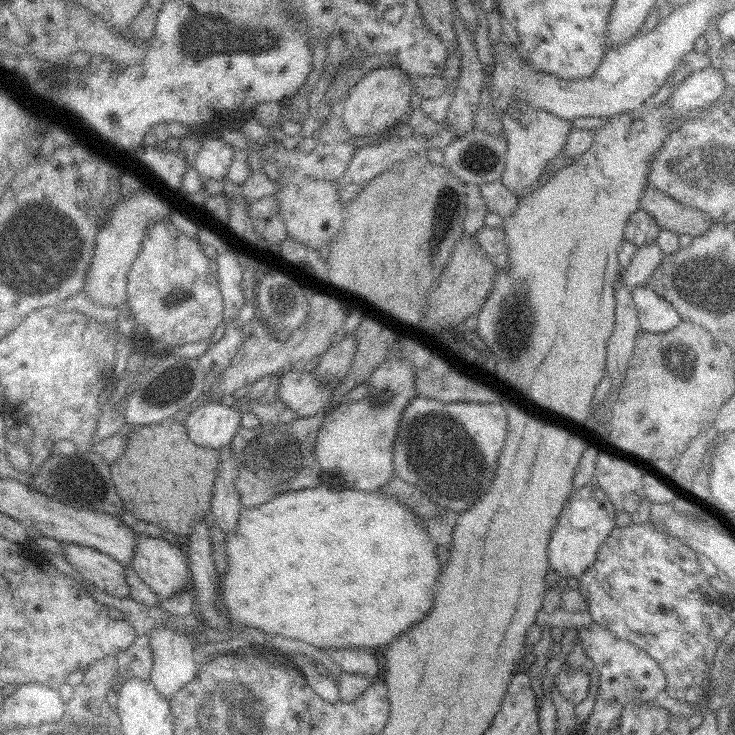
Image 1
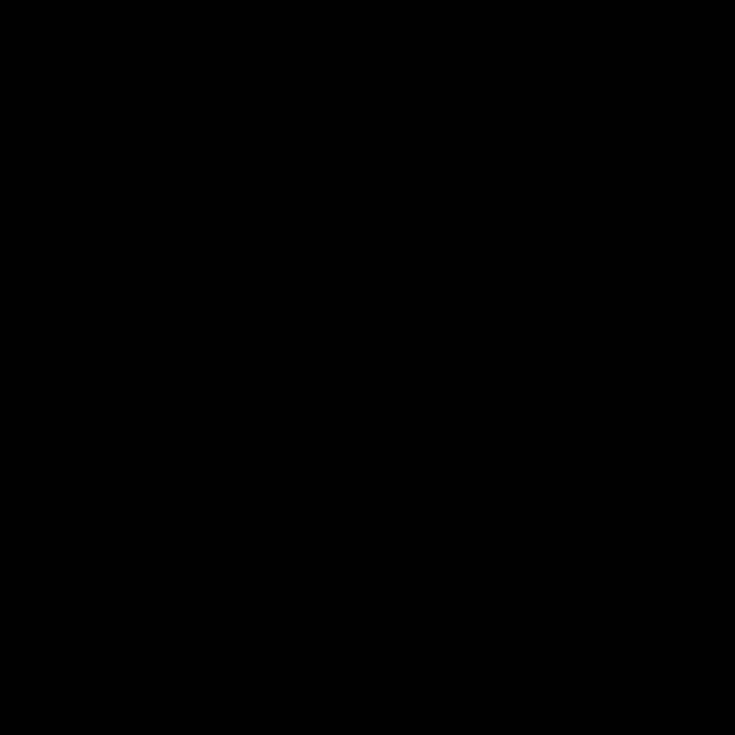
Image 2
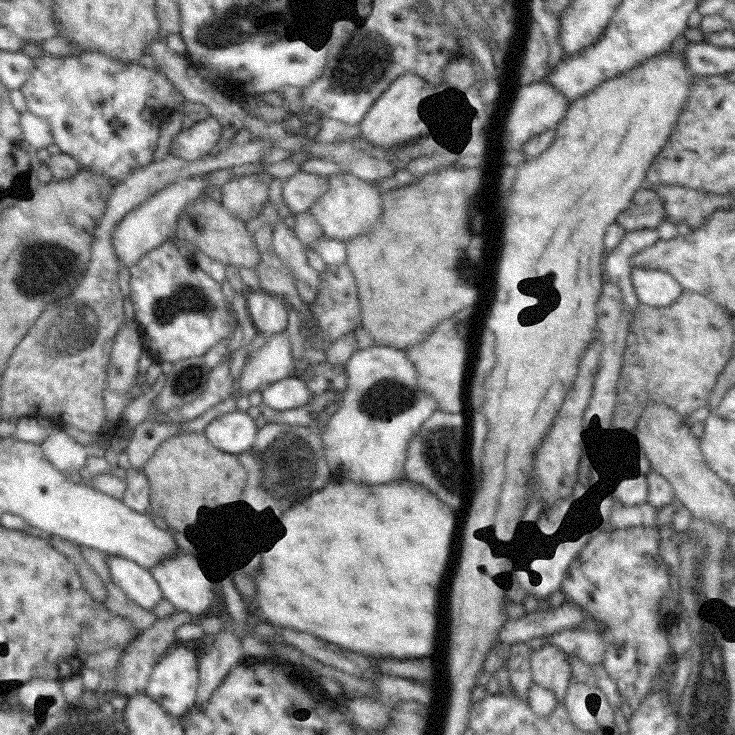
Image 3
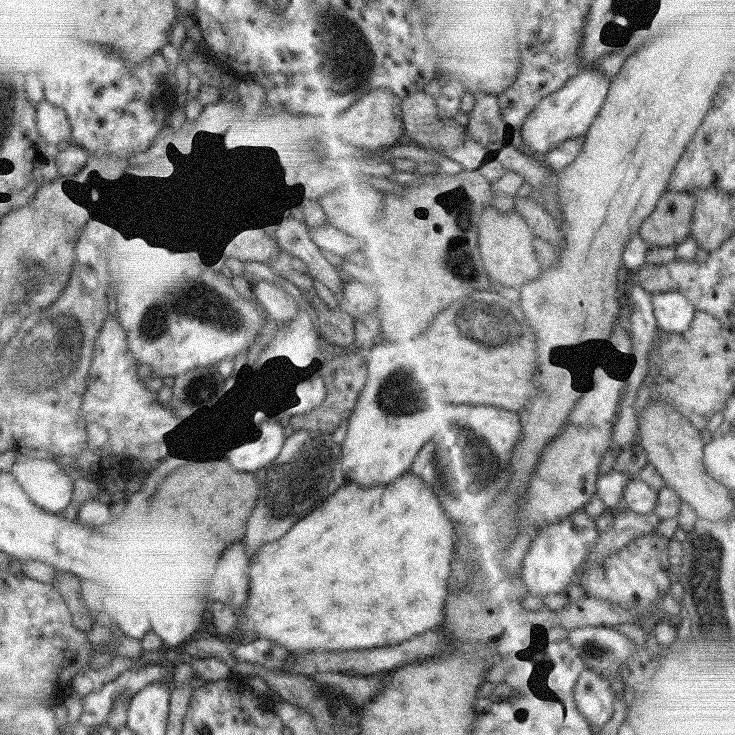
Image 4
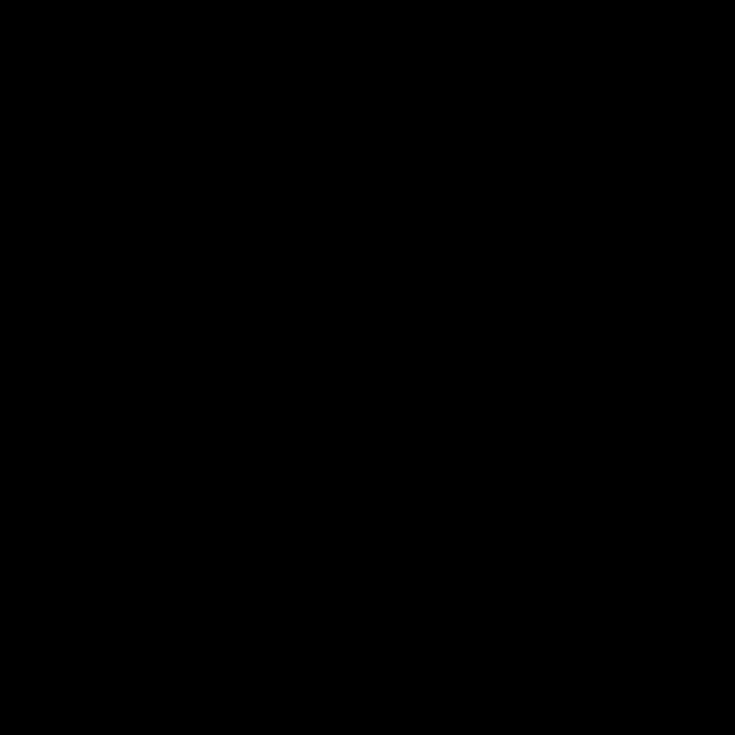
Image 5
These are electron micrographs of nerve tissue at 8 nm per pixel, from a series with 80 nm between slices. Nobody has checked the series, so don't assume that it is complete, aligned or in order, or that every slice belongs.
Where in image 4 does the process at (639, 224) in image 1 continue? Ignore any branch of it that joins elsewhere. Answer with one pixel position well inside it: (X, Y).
(672, 219)

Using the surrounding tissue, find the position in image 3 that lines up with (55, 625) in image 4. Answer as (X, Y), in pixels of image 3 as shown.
(63, 592)

